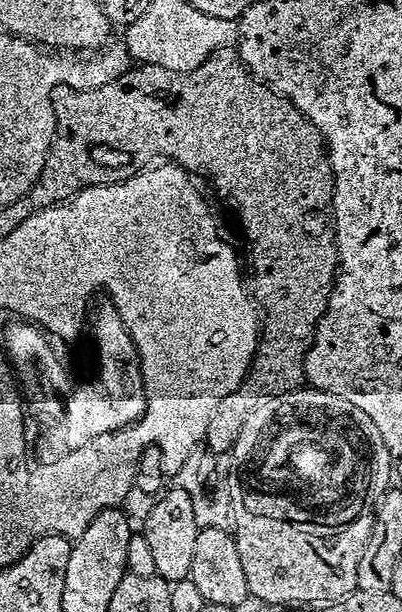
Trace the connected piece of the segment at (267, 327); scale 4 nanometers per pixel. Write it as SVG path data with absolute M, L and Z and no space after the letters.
M235 46L217 49L201 66L188 72L174 72L165 66L157 66L156 64L139 64L128 68L124 76L105 86L100 88L88 87L87 92L74 92L69 85L63 83L56 83L51 92L51 105L55 111L56 138L51 144L47 161L39 175L39 182L31 187L29 193L29 200L35 203L36 209L48 208L50 204L68 199L76 192L81 191L82 188L91 188L94 184L115 184L118 180L124 179L128 175L129 169L119 161L122 156L132 156L139 163L139 166L146 165L150 161L147 160L150 156L159 156L155 158L166 158L168 161L178 164L180 168L187 169L196 177L204 176L215 187L216 194L235 211L235 216L239 219L239 228L243 231L244 238L247 239L247 252L251 255L251 272L255 275L253 299L261 309L261 335L259 347L255 349L255 356L251 360L251 367L247 370L246 378L239 381L237 390L231 391L224 398L227 402L227 444L233 447L234 444L231 443L231 440L237 442L235 432L240 433L245 418L252 413L253 408L258 403L270 396L293 392L304 387L307 375L305 358L309 354L312 344L315 343L315 331L319 328L321 318L327 312L327 307L331 301L331 292L335 289L339 267L339 247L335 245L335 176L334 170L331 168L327 143L323 140L319 128L293 102L276 91L274 87L264 84L262 80L258 80L256 76L252 76L248 72L247 67L243 65L243 59L239 56L238 47Z

